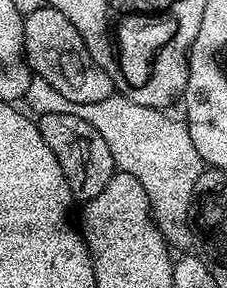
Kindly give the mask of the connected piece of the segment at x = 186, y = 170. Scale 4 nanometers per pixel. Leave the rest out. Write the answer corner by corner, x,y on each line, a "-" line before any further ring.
32,75
29,82
25,104
28,104
26,107
32,113
39,116
77,114
77,118
85,118
85,122
89,122
89,126
93,126
93,130
97,130
97,134
105,138
105,143
109,145
109,150
113,154
116,169
125,174
133,174
133,178
137,178
137,182
145,186
145,194
149,194
151,216
155,219
157,230
161,230
164,242
175,250
185,247
190,242
191,236
187,233
187,219
192,219
197,178
204,172
205,165
197,154
197,146
193,146
193,138
189,138
189,130
182,119
174,120
173,117
166,116
168,113
164,109
140,106
138,102
133,102
121,94
113,94
105,98
105,102
93,102
92,104
69,102
69,98
64,98
59,91
53,90
53,86
45,82
45,78
36,75

